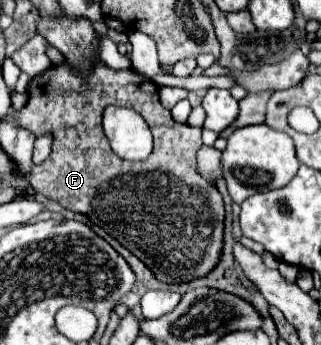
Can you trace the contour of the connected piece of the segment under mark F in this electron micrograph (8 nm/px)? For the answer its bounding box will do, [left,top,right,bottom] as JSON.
[16,61,224,283]

